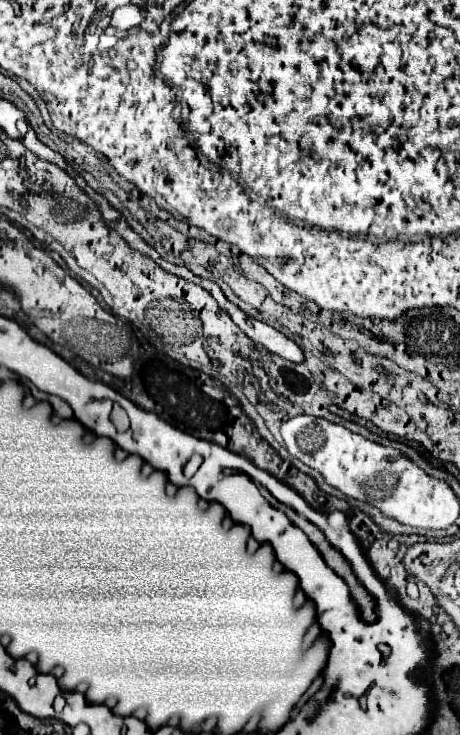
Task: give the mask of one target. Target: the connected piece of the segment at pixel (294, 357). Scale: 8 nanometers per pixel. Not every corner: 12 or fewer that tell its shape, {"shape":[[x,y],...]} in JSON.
{"shape":[[224,296],[224,310],[248,338],[296,364],[304,362],[290,338],[246,316]]}

